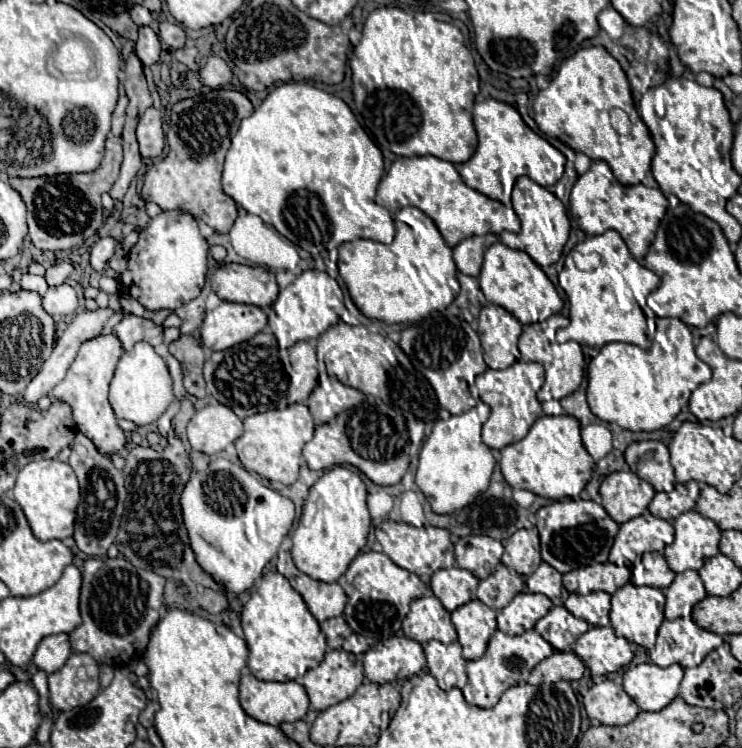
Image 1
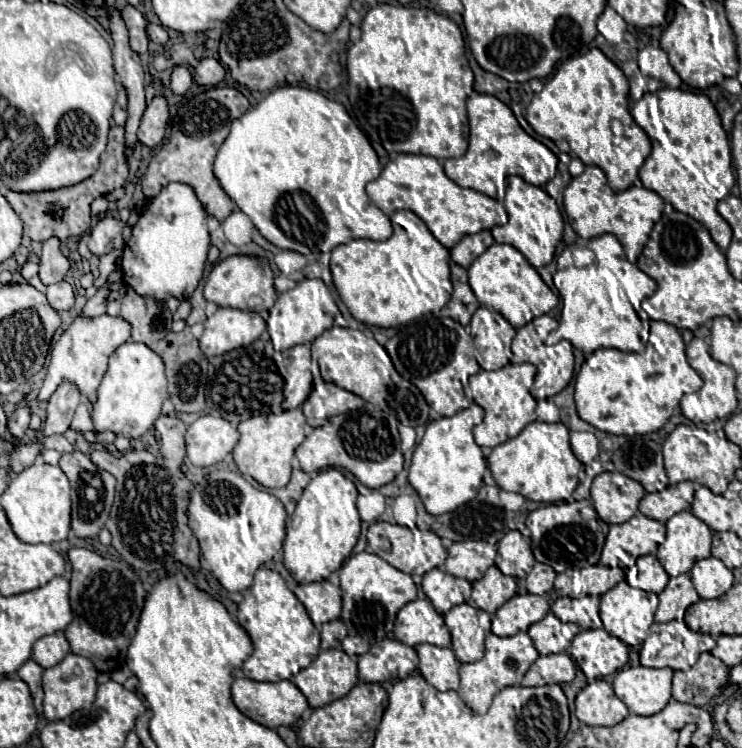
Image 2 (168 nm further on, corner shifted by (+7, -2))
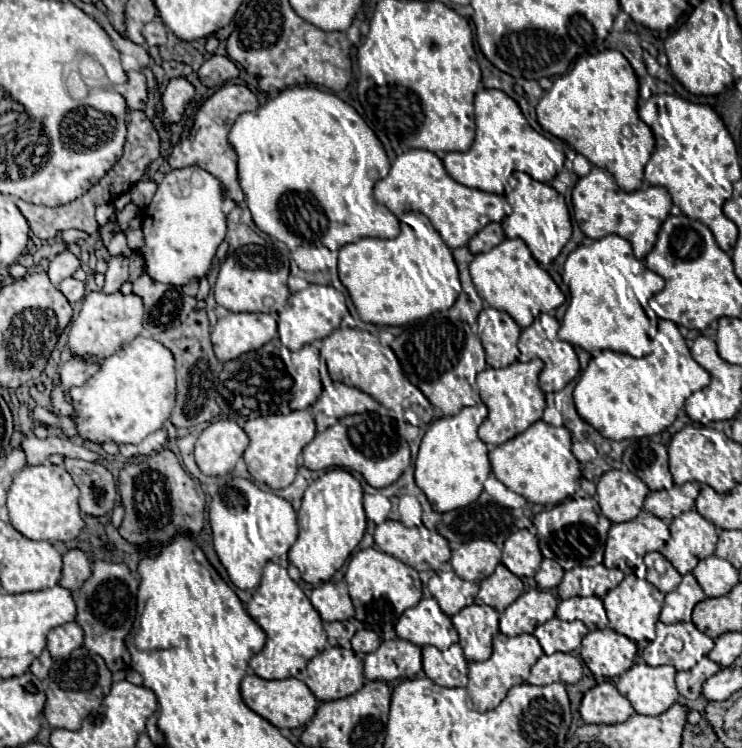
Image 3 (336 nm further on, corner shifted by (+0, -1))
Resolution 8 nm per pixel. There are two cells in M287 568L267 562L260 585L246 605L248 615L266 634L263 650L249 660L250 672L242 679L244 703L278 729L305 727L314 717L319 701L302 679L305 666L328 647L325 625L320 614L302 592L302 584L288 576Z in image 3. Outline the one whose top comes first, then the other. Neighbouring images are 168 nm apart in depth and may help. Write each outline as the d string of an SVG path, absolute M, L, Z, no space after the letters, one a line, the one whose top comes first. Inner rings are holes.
M267 562L260 585L246 605L248 615L261 626L267 638L263 650L249 660L249 669L266 680L302 678L308 662L328 647L325 625L311 604L308 592L304 594L300 590L302 584L294 582L288 575L287 568Z
M248 672L242 679L240 690L244 703L278 729L305 727L314 717L317 706L319 706L318 699L308 689L302 678L266 680Z

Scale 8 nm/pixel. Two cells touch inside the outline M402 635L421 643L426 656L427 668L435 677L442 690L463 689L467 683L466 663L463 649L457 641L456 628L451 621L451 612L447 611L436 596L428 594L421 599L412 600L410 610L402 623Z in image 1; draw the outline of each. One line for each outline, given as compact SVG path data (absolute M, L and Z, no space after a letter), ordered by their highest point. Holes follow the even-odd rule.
M431 594L412 600L409 613L402 623L401 632L403 636L421 644L432 640L447 644L457 641L451 612Z
M438 640L422 644L426 656L427 668L435 677L442 690L463 689L467 683L466 663L463 649L458 641L442 643Z

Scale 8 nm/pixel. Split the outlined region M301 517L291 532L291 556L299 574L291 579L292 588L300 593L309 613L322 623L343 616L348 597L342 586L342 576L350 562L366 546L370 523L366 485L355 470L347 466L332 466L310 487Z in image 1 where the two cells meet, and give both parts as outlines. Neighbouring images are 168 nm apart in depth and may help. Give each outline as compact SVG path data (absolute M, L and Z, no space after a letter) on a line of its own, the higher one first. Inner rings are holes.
M335 465L332 469L328 468L309 490L303 504L302 516L291 532L293 563L298 572L305 573L316 581L342 581L350 562L367 542L371 517L366 504L366 485L355 470Z
M299 572L296 578L291 579L291 584L292 588L300 593L309 613L312 613L319 623L343 616L348 597L344 592L342 581L334 583L316 581Z

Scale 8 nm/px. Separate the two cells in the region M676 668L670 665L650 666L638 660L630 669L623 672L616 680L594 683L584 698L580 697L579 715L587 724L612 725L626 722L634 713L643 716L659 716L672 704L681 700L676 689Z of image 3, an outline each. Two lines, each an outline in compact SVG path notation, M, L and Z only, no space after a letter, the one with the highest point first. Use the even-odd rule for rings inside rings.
M640 659L614 683L618 692L632 704L635 713L659 716L681 700L676 689L676 674L674 666L650 666Z
M614 680L594 683L594 688L590 688L584 698L580 697L579 715L587 724L612 725L626 722L635 713L632 704L620 692L618 692Z

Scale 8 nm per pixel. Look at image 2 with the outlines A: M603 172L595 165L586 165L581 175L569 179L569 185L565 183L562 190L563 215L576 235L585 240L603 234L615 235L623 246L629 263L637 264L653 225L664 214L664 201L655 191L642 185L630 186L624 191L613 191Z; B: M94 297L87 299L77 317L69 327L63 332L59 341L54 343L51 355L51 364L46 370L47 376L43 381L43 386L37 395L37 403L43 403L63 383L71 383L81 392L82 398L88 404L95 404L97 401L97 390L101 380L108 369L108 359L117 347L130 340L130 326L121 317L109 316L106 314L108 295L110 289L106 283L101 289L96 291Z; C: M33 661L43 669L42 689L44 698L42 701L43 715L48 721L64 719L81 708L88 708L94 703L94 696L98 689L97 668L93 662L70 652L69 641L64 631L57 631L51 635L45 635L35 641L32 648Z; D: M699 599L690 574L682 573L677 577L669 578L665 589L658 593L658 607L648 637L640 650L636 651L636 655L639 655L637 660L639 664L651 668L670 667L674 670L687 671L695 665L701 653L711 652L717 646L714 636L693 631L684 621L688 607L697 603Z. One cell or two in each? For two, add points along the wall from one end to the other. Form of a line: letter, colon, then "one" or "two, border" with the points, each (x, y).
A: one
B: two, border (105, 314), (100, 314), (94, 318), (77, 315)
C: two, border (70, 652), (59, 662), (43, 670)
D: two, border (683, 620), (668, 620), (654, 622)

